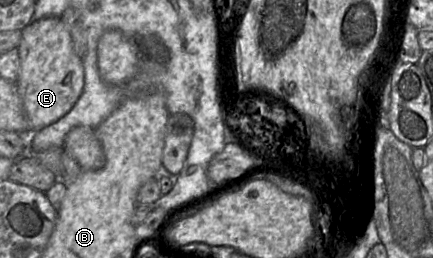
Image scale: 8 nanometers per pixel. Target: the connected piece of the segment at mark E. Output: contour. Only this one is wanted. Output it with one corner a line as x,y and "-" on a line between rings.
48,17
30,22
21,31
18,46
20,73
16,82
23,109
32,131
38,131
67,114
80,97
84,87
83,60
73,48
70,32
60,17

